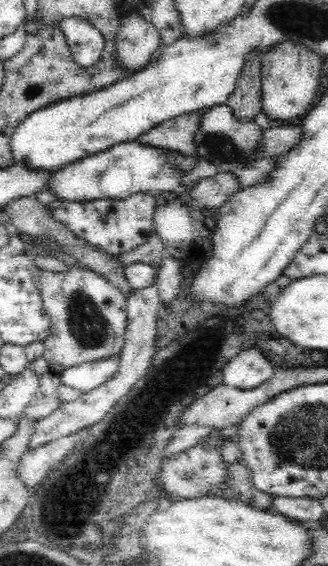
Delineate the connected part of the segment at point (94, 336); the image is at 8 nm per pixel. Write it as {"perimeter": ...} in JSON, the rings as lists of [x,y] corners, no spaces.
{"perimeter":[[[70,266],[65,272],[40,271],[36,275],[44,306],[48,308],[52,327],[43,341],[43,357],[52,372],[72,366],[111,359],[120,354],[125,343],[127,296],[124,291],[93,270]]]}

